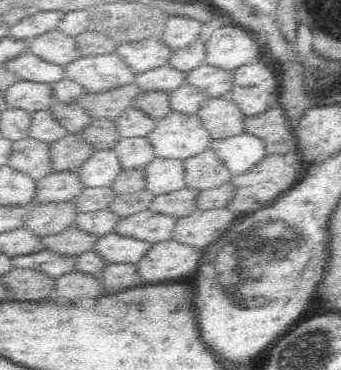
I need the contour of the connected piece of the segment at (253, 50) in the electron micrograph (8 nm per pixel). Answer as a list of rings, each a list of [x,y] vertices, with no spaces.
[[[219,27],[205,43],[203,64],[233,72],[249,64],[261,53],[257,41],[239,27]]]

